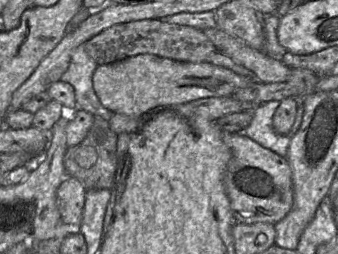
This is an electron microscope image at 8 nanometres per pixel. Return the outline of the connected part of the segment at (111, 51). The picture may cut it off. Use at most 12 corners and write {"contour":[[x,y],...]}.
{"contour":[[144,19],[84,43],[97,65],[139,54],[207,62],[202,30]]}

